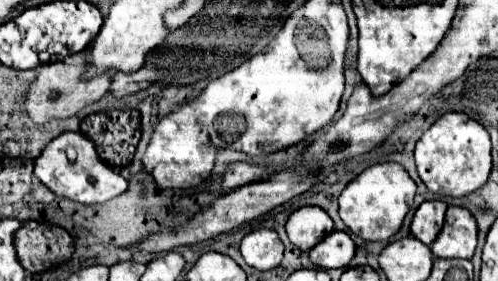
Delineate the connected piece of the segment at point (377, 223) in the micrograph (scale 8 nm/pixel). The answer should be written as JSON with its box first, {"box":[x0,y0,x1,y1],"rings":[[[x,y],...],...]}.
{"box":[339,163,417,241],"rings":[[[379,163],[357,175],[339,197],[343,223],[365,241],[389,241],[399,229],[413,203],[417,185],[399,163]]]}

